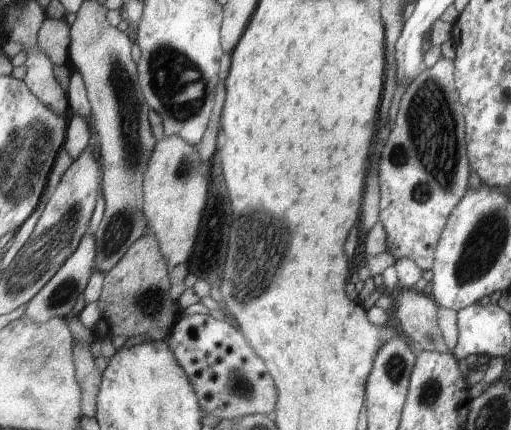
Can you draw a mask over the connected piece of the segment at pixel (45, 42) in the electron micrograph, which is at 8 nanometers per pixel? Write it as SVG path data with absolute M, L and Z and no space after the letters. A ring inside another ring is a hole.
M45 17L43 26L37 32L38 47L49 57L54 66L70 65L70 26L66 19L55 20Z

